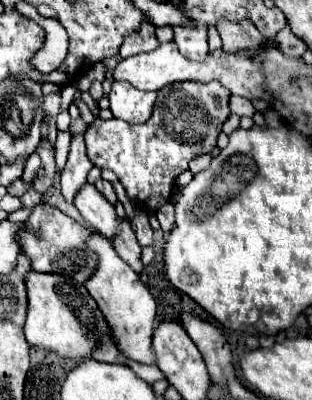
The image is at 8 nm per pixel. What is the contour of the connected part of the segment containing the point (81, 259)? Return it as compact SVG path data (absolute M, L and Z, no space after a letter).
M40 203L24 221L24 229L18 233L18 243L24 253L32 259L34 271L58 273L78 283L84 283L88 279L88 273L92 273L92 265L96 265L96 257L92 257L92 253L84 249L84 237L88 237L88 229L84 225L76 223L54 205Z

